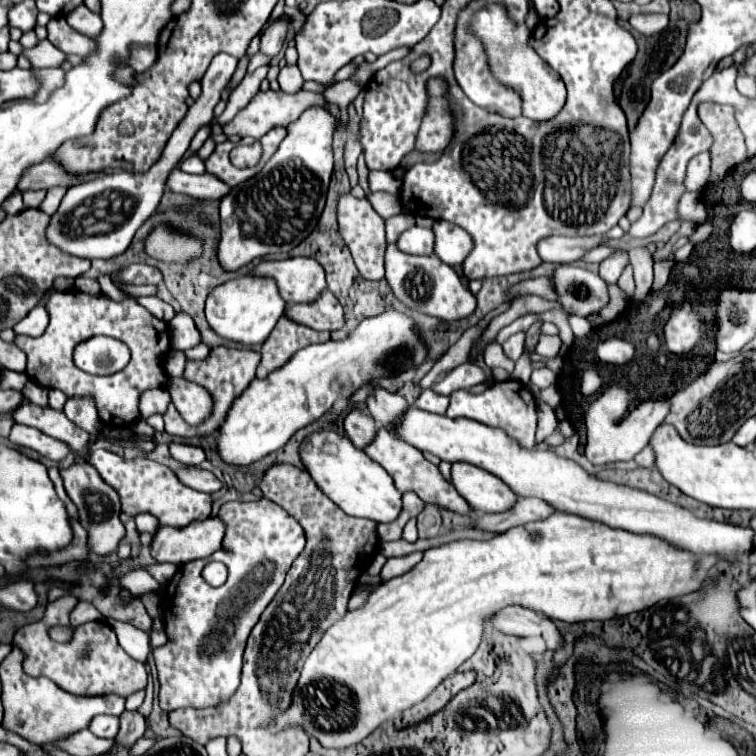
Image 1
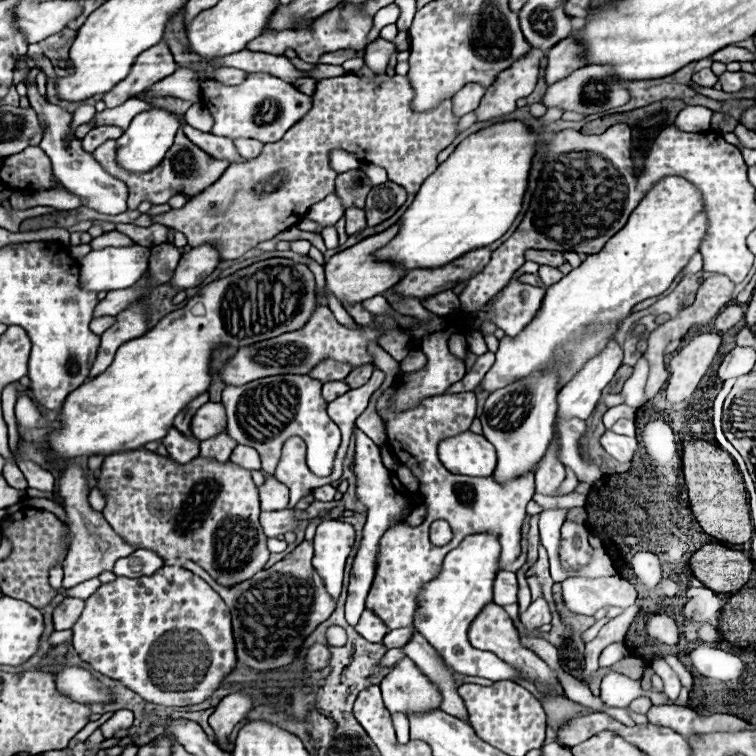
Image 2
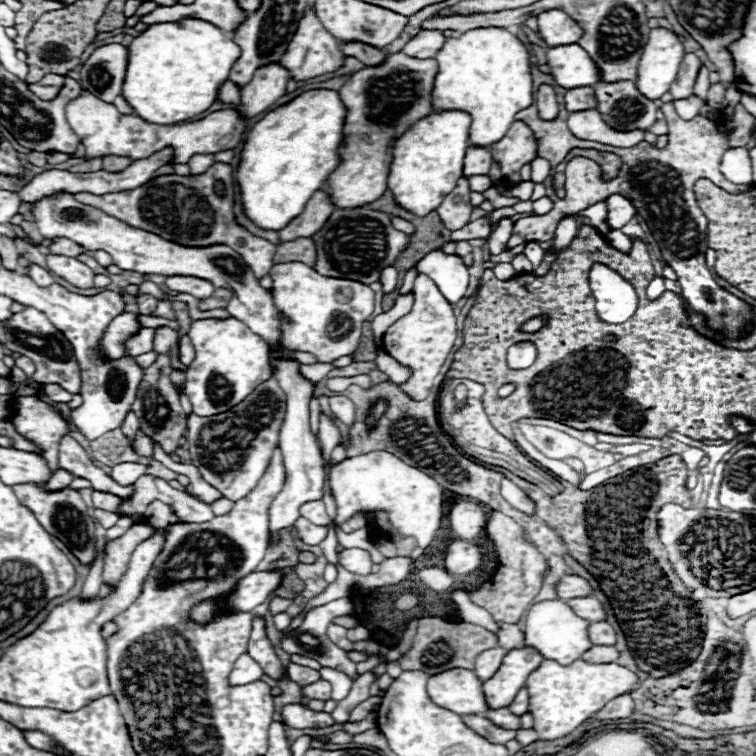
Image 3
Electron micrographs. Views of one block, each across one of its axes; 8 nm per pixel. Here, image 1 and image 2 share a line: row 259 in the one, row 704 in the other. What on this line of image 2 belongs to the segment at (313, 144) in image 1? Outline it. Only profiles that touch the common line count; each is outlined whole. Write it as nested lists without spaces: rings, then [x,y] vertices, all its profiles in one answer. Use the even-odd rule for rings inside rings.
[[[234,692],[228,694],[226,698],[222,698],[222,702],[216,706],[214,714],[208,718],[214,734],[216,734],[216,742],[220,744],[222,750],[232,752],[234,744],[229,742],[230,732],[238,722],[242,722],[250,710],[254,710],[254,696],[252,694],[244,694],[244,692]]]

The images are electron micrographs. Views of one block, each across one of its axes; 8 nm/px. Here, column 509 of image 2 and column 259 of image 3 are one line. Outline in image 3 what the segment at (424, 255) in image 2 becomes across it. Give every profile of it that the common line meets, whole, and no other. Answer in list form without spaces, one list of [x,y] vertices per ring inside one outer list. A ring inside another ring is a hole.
[[[310,90],[294,98],[292,102],[266,114],[250,130],[236,170],[236,182],[240,186],[244,214],[262,230],[280,230],[294,220],[306,206],[308,198],[320,190],[328,174],[338,166],[338,144],[342,138],[346,106],[334,90]]]

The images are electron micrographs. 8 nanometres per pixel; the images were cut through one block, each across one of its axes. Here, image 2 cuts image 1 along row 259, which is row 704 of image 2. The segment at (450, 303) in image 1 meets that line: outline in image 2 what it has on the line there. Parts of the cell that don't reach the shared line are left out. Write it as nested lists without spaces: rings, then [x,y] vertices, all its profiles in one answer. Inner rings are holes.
[[[406,656],[396,662],[396,666],[380,682],[384,704],[390,712],[424,712],[438,708],[440,694],[436,686],[428,682],[426,676],[416,668]]]

